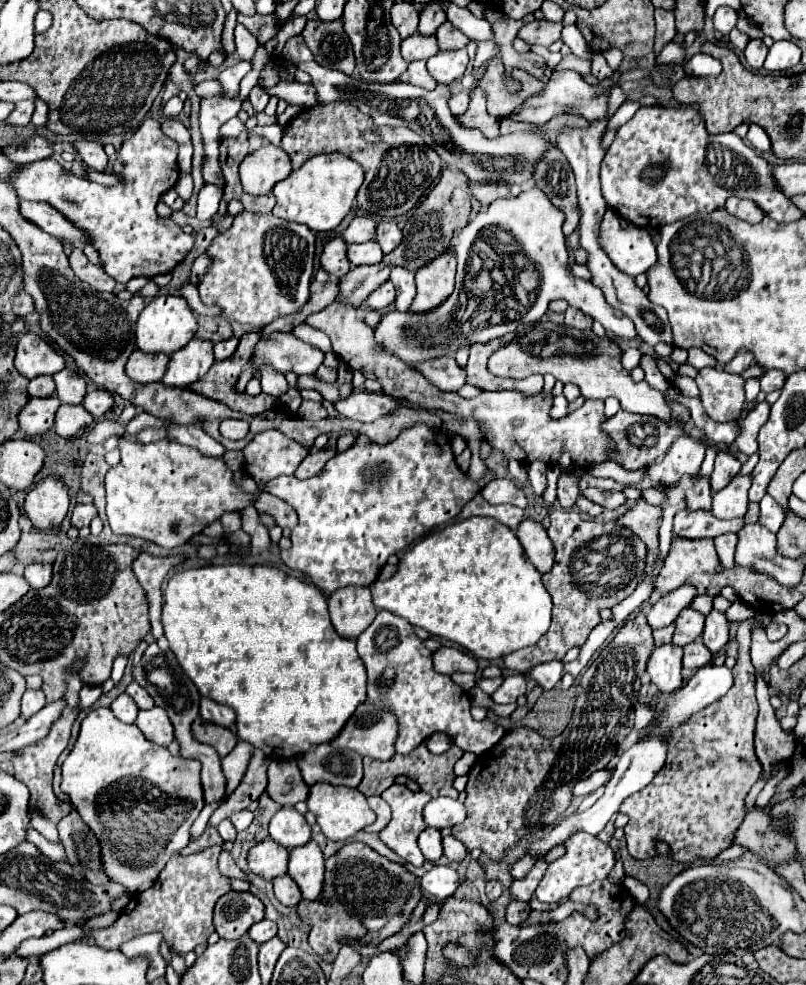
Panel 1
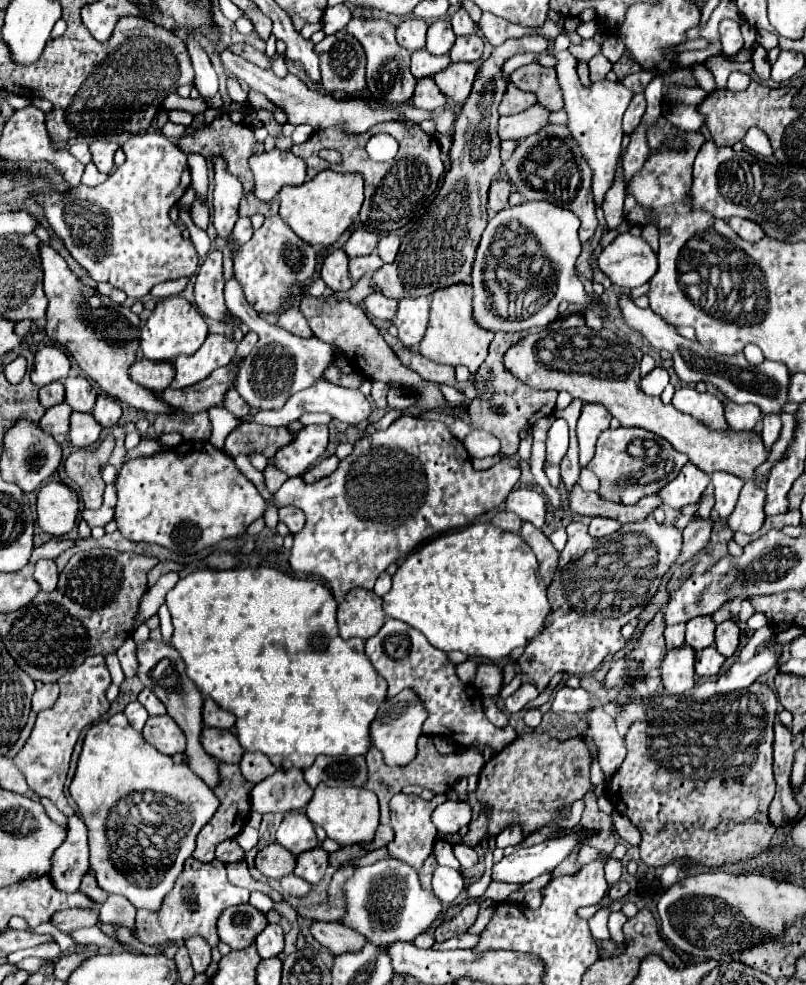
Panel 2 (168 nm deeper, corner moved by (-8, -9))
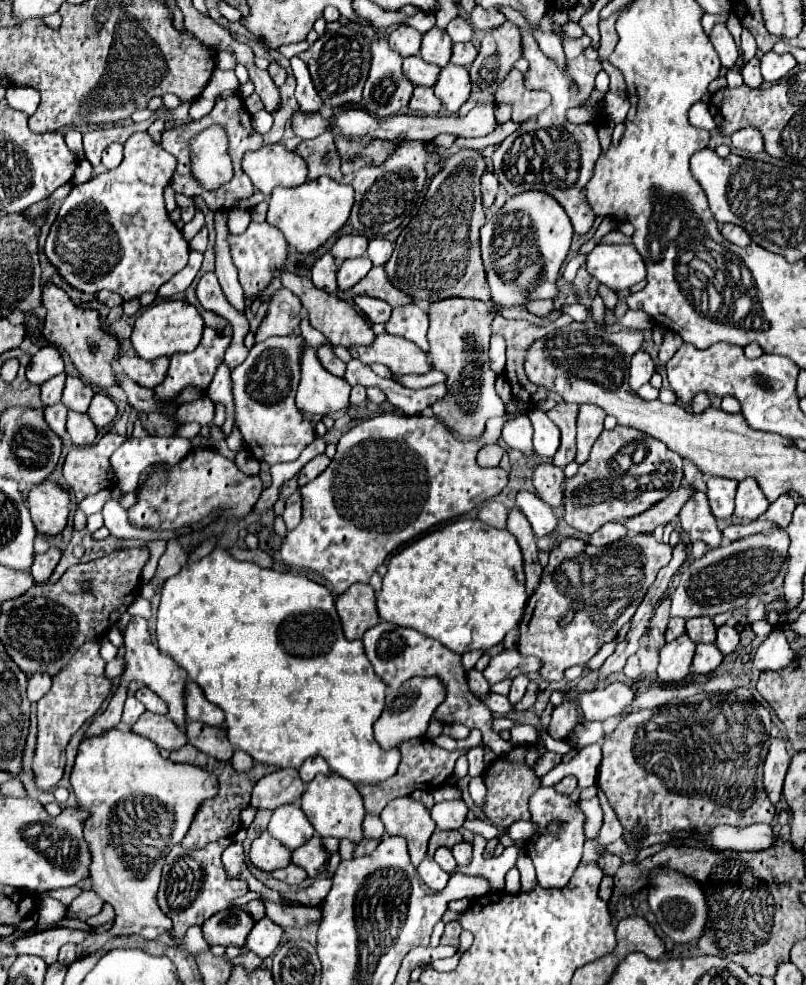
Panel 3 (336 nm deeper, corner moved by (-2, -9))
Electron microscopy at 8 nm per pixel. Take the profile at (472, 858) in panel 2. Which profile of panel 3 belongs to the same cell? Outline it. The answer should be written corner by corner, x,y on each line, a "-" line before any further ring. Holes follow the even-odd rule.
461,841
451,851
453,851
453,857
457,859
457,865
469,865
471,863
471,851
473,851
471,843

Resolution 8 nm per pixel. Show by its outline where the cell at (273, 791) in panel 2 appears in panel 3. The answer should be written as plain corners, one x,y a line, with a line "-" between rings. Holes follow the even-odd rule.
281,769
271,775
265,775
253,787
251,807
255,809
277,809
287,803
301,799
305,783
297,775
297,769

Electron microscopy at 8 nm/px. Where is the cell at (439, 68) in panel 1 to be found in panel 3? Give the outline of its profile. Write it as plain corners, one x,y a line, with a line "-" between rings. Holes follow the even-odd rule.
449,63
449,67
441,69
439,79
433,85
433,91
449,113
457,113
471,93
471,81
467,69

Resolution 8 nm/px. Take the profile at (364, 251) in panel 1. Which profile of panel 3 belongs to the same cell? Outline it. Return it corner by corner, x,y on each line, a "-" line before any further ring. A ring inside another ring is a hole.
361,257
361,259
349,259
345,263
341,263
339,271
337,271
337,283
339,283
339,289
345,291
345,289
351,289
355,283
359,283
367,271
373,267
373,263
367,259
367,257

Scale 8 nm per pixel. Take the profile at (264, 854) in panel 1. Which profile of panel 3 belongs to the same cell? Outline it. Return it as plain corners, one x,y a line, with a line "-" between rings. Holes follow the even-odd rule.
263,831
263,835
259,835
253,841
249,859
261,871
271,873
271,871
281,869
281,867
291,863
291,849
285,847
283,843
279,843
269,831

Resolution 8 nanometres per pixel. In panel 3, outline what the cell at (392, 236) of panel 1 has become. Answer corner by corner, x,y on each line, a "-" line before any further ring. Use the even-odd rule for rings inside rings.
373,239
367,249
367,255
375,265
385,265
391,253
393,253
393,243
387,239

